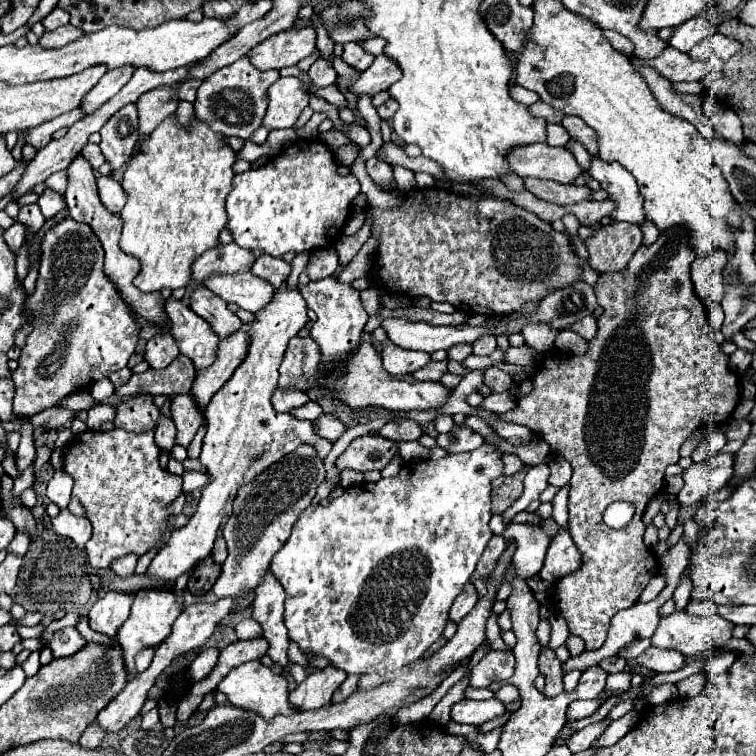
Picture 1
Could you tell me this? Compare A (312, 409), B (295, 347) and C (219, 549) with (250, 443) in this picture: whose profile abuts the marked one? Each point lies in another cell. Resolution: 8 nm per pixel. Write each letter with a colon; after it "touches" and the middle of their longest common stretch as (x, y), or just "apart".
A: touches (300, 418)
B: touches (283, 358)
C: touches (213, 545)

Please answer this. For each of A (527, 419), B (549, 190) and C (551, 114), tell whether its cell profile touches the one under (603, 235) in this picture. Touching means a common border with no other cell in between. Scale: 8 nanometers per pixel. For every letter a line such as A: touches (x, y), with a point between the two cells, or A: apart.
A: touches (627, 264)
B: apart
C: apart

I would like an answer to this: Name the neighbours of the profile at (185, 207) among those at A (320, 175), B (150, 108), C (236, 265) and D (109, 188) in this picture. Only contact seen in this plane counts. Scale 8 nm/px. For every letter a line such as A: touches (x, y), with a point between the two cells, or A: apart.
A: touches (225, 200)
B: touches (158, 125)
C: touches (199, 256)
D: touches (126, 197)

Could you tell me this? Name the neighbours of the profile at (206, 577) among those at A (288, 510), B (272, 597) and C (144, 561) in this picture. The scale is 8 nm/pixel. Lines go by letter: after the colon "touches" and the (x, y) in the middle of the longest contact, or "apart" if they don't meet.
A: touches (217, 578)
B: apart
C: apart

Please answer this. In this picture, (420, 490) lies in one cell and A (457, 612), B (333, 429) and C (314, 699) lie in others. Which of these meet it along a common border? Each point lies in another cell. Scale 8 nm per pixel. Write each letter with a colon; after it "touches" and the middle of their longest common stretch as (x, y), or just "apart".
A: touches (454, 599)
B: apart
C: touches (339, 667)

